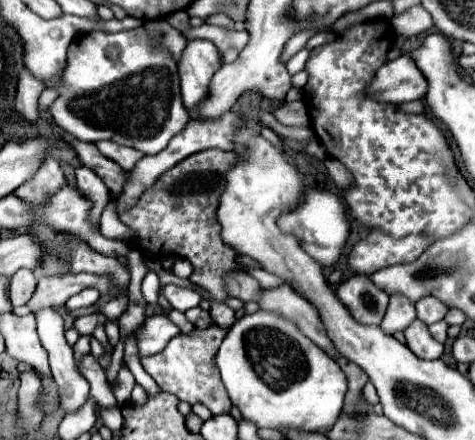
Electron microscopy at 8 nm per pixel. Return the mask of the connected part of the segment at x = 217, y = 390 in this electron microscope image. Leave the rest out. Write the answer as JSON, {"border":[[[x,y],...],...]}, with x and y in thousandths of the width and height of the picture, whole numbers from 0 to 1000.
{"border":[[[440,739],[440,743],[411,743],[398,766],[389,766],[389,757],[377,757],[373,766],[364,766],[356,775],[356,784],[331,802],[331,807],[314,807],[297,816],[301,839],[331,866],[331,875],[352,889],[364,893],[368,902],[377,902],[381,911],[394,911],[398,920],[423,916],[432,920],[448,943],[465,943],[486,934],[486,911],[478,902],[478,889],[461,861],[461,843],[448,825],[448,811],[469,775],[469,766],[478,761],[478,743],[465,739]]]}

